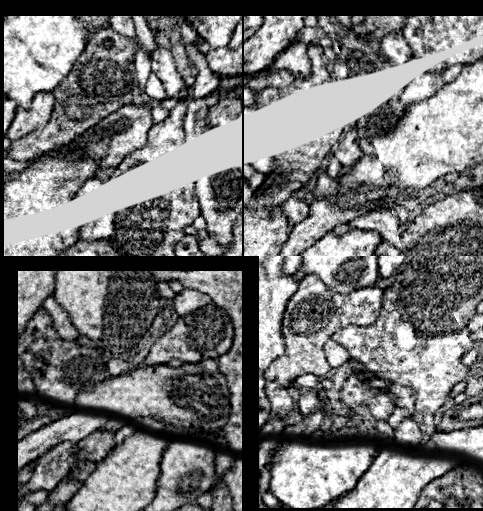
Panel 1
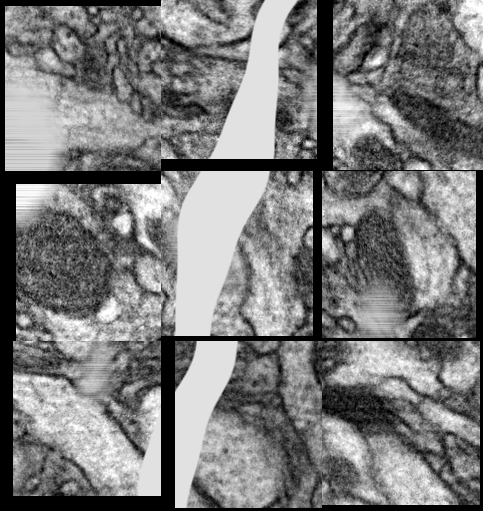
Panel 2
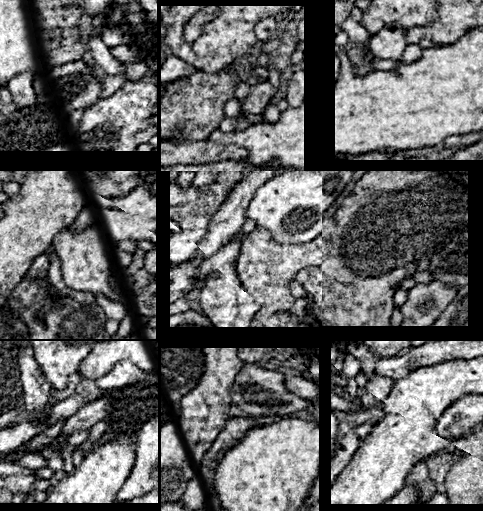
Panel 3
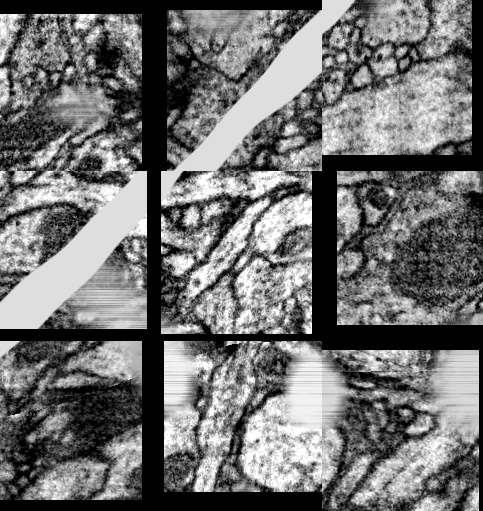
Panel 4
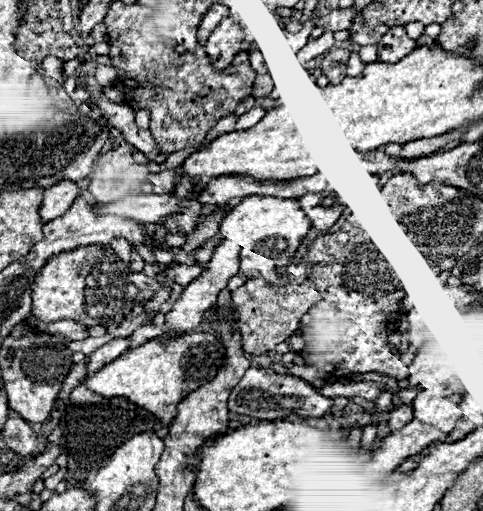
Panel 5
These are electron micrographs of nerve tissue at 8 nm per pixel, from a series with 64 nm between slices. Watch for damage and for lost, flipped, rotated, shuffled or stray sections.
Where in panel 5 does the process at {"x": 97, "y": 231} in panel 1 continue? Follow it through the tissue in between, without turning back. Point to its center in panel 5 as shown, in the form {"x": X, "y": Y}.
{"x": 58, "y": 200}

